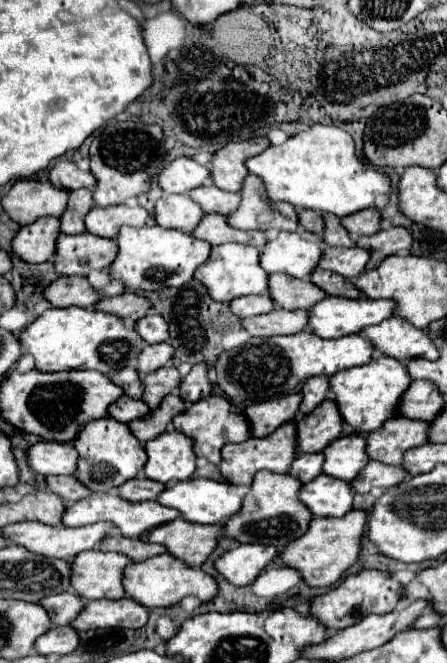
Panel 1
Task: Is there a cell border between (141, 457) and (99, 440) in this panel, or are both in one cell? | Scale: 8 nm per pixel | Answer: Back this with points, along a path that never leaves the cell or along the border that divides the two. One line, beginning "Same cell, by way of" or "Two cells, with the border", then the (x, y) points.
Same cell, by way of (140, 453), (124, 461)

